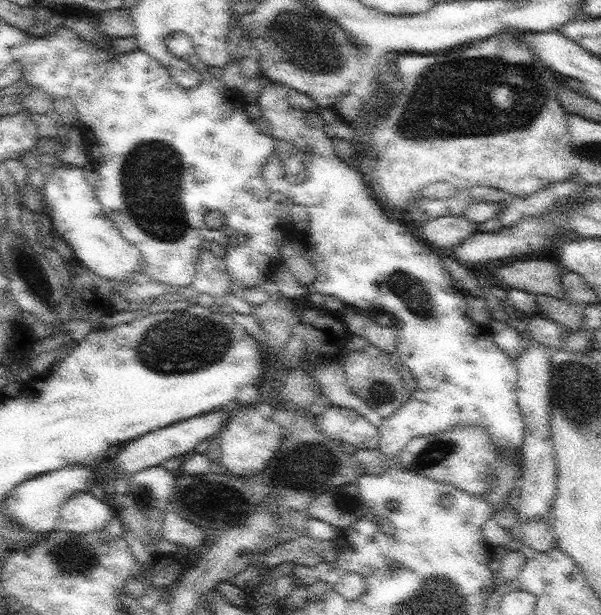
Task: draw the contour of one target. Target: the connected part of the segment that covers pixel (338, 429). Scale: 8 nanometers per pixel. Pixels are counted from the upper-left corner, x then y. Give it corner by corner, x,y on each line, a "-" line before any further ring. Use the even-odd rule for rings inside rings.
330,406
315,416
315,422
328,439
343,441
358,450
379,448
379,428
354,409

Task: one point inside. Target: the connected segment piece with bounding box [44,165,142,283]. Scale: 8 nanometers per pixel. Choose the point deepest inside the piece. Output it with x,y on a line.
77,216

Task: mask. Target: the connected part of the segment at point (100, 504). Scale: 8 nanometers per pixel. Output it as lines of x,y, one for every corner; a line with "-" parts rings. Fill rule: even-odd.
90,492
75,494
62,505
58,526
77,535
105,529
116,509

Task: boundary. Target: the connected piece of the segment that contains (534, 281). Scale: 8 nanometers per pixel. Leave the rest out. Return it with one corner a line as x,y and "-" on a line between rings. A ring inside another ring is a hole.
516,260
498,266
496,276
512,289
525,290
530,294
548,294
566,298
562,286
560,263
552,260

